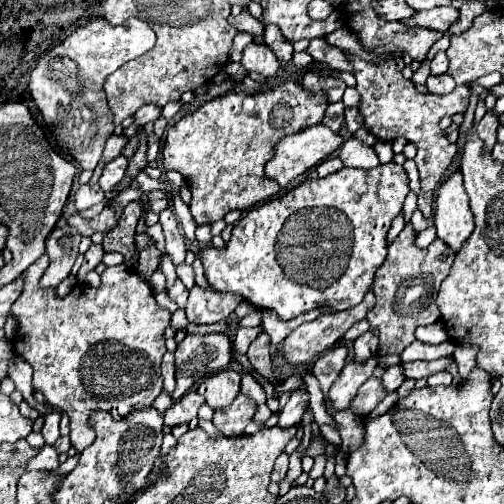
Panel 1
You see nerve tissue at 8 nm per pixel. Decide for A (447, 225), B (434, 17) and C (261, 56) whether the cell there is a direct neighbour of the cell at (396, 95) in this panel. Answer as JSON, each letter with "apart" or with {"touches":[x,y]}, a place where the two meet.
{"A":{"touches":[434,199]},"B":"apart","C":"apart"}

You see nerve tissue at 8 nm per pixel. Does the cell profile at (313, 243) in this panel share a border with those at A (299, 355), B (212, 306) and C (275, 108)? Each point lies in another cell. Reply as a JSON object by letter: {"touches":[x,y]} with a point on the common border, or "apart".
{"A":{"touches":[353,306]},"B":{"touches":[226,293]},"C":{"touches":[263,203]}}

